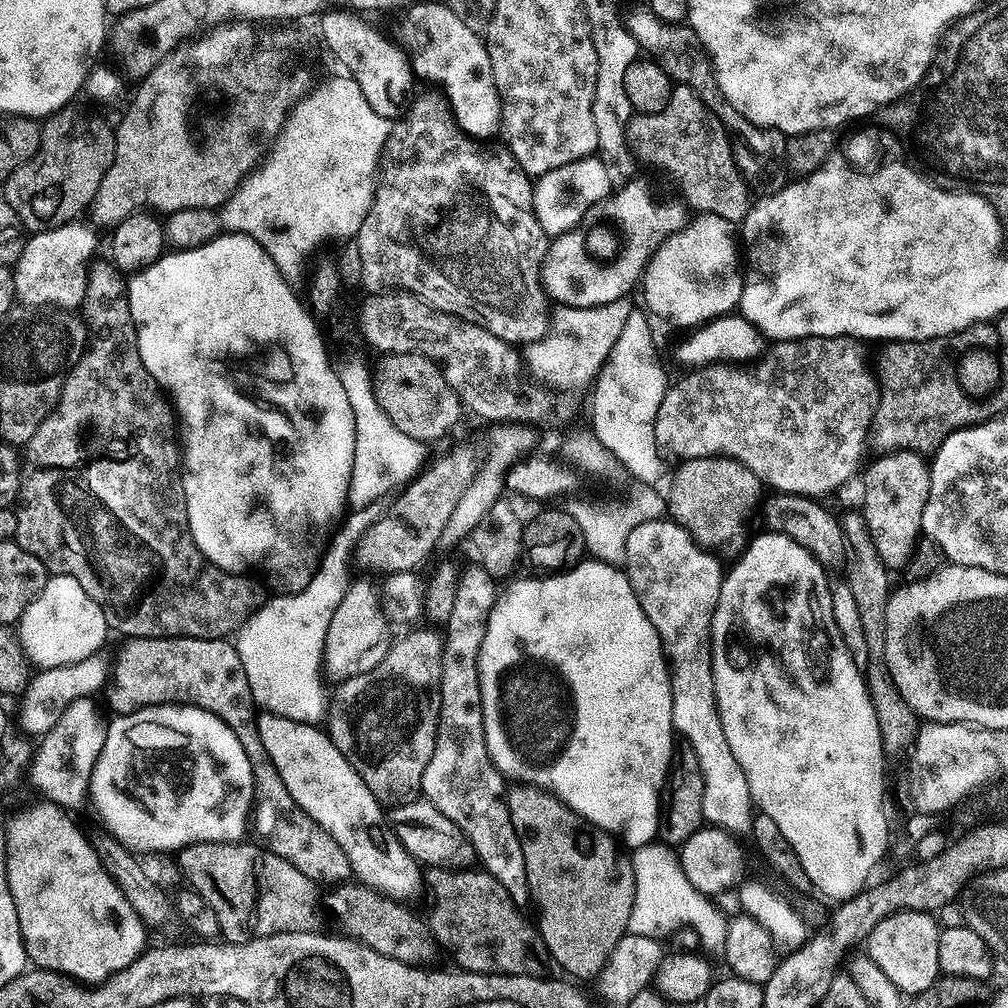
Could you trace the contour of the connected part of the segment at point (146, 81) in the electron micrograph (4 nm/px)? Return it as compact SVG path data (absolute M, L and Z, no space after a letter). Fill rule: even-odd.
M223 22L209 27L170 50L137 83L140 85L137 86L136 93L133 94L132 101L129 102L128 109L125 110L124 117L120 120L120 125L117 123L114 128L116 133L114 162L110 162L110 170L106 170L106 174L96 191L96 197L92 199L90 205L90 213L92 212L93 216L91 219L97 225L115 226L130 214L141 210L155 210L157 213L167 214L178 210L190 210L191 208L219 209L239 190L240 184L252 172L256 171L258 165L268 155L272 145L275 144L276 137L283 130L284 123L288 120L288 115L291 114L297 102L313 90L314 81L312 82L311 70L296 57L296 44L292 41L290 33L264 32L259 36L252 28L255 27L248 22Z

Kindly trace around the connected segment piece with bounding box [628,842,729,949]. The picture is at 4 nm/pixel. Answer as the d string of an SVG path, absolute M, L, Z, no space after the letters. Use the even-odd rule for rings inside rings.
M653 842L631 853L632 869L636 879L634 906L630 910L628 932L637 936L659 937L660 932L672 932L686 924L696 931L696 936L708 948L719 949L726 938L729 921L707 895L699 892L687 881L680 869L678 856L671 847Z

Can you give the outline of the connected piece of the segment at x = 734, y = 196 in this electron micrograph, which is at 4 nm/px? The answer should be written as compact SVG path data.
M683 86L673 87L670 102L666 102L662 110L654 114L633 115L628 123L628 140L631 150L641 161L644 159L648 164L658 164L662 168L669 168L670 171L676 172L677 178L684 186L685 194L683 195L687 203L697 213L718 215L720 218L733 222L741 222L746 218L749 208L752 207L754 196L747 182L744 181L744 175L740 173L739 166L736 165L733 137L723 122L709 110L706 102L702 102L702 98L694 94L694 90Z

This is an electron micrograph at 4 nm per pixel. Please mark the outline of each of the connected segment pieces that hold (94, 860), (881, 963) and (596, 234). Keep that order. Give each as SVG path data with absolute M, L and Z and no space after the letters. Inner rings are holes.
M49 802L41 803L28 806L23 816L7 821L8 833L4 836L2 866L14 898L14 910L18 910L24 952L37 969L57 972L84 986L95 986L126 970L140 957L146 948L146 929L138 914L134 914L134 906L126 902L122 890L118 890L114 878L110 878L102 866L98 854L92 849L91 839L76 829L63 808Z
M892 912L869 934L866 941L866 955L890 978L890 982L911 998L926 990L941 975L938 962L938 938L941 925L930 912Z
M636 174L632 179L626 182L624 185L617 187L615 190L608 193L605 200L600 200L596 204L592 205L588 215L585 216L583 224L580 228L572 228L569 232L564 232L560 236L555 237L548 245L548 253L544 259L544 271L542 273L544 278L544 288L548 291L549 297L557 305L564 305L566 307L598 307L603 304L612 303L615 300L622 299L629 295L631 288L634 289L641 283L641 277L644 274L644 269L651 261L652 256L664 242L676 232L683 230L684 226L688 224L690 220L690 208L683 199L680 200L659 200L658 197L652 193L652 188L641 177L642 175Z

